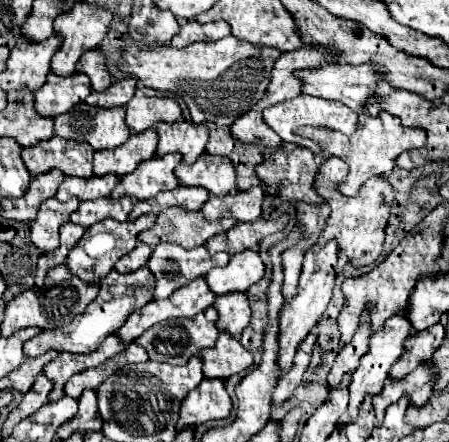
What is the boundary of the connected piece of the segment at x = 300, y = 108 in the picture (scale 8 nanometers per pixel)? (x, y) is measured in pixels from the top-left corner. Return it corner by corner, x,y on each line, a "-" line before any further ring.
301,94
297,98
291,98
291,100
285,100
285,102
279,102
275,106
269,106
263,110
263,120
281,136
283,142
295,142
295,144
303,144
305,148
313,150
315,154
321,154
321,148
317,144
313,144
311,140
305,140
301,136
295,134
295,128
301,128
301,126
311,126
331,128
333,130
341,131
346,135
351,135
357,128
357,114
347,108
345,104
337,101
321,100
317,96
309,96
309,94

